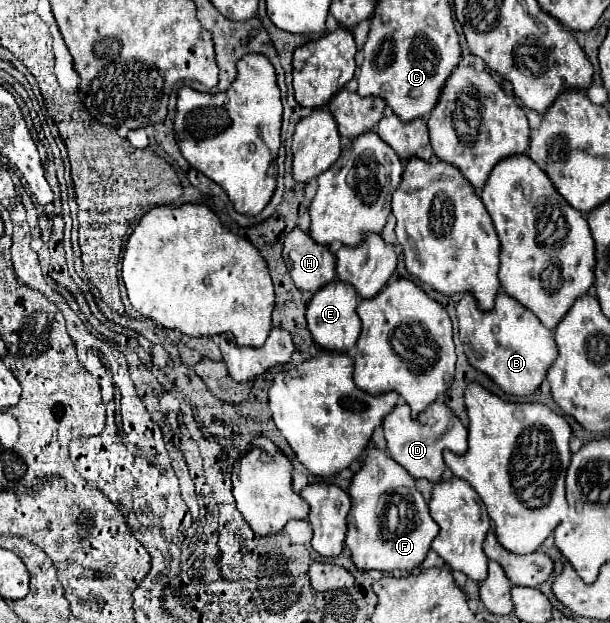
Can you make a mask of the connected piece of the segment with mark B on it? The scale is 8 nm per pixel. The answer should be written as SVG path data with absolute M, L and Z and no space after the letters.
M465 293L457 303L457 319L459 339L475 369L487 373L505 393L511 395L531 395L539 389L549 365L557 357L557 345L553 331L545 329L529 309L519 301L513 301L507 293L499 293L495 307L491 311L483 311L479 309L477 299L471 293Z

